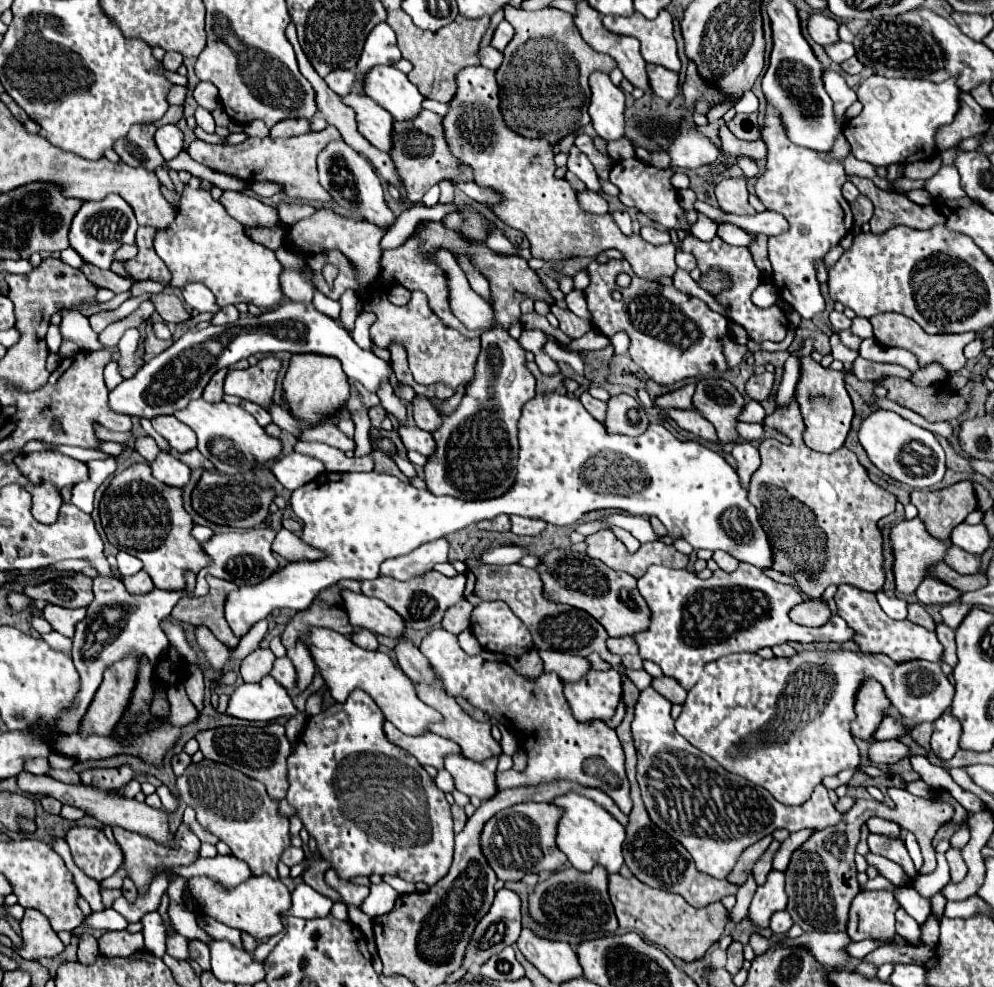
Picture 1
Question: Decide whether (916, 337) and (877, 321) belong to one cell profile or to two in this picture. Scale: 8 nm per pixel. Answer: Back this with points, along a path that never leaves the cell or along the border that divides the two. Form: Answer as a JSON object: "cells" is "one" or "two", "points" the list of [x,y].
{"cells":"one","points":[[894,331]]}

